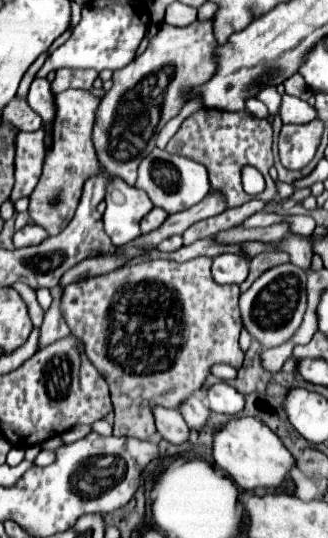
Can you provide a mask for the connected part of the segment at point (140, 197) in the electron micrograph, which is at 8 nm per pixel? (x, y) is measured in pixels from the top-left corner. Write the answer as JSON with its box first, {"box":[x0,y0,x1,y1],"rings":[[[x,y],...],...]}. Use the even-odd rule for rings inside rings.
{"box":[103,180,153,246],"rings":[[[113,180],[107,186],[107,210],[103,214],[105,232],[115,246],[125,246],[141,236],[141,220],[153,210],[153,202],[145,190],[127,186],[121,180]]]}

